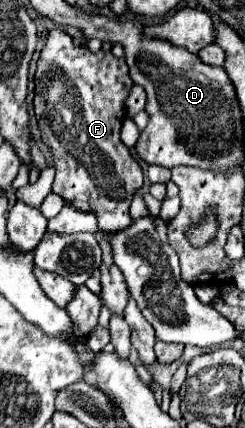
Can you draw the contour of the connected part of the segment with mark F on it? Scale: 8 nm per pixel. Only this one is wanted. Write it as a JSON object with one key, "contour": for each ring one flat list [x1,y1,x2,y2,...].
{"contour":[[56,27,50,31,44,49,40,51,38,69,36,69,36,97,34,111,38,121,46,119,46,133,42,133,44,143,52,149,56,181,54,193,74,203,76,209,96,213,98,229,104,233,118,233,132,225,128,213,134,193,142,187,144,173,136,159,130,155,128,147,120,141,120,127,124,123,124,101,132,89,132,79,128,75,128,65,124,59,114,57,110,51,88,51,86,45,74,45,72,37]]}

